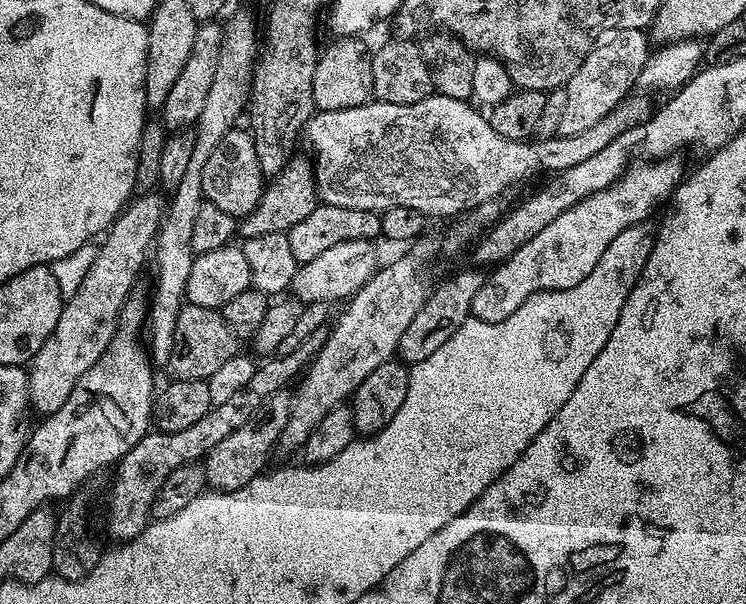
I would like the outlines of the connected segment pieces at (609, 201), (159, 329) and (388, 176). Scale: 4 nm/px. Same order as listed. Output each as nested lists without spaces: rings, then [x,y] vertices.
[[[670,155],[649,159],[649,164],[629,163],[619,180],[606,186],[606,190],[598,190],[590,194],[590,198],[582,198],[582,202],[570,206],[564,214],[558,214],[558,218],[554,218],[546,230],[534,234],[526,246],[485,275],[482,290],[474,294],[471,319],[502,322],[534,294],[570,290],[570,286],[578,286],[578,282],[582,282],[582,278],[586,278],[594,266],[598,266],[598,258],[602,258],[606,246],[610,246],[610,242],[614,242],[614,238],[618,238],[626,226],[645,223],[648,215],[680,187],[686,171],[676,159],[675,155]]]
[[[236,12],[229,18],[228,24],[223,25],[224,49],[222,58],[218,58],[218,70],[214,73],[214,83],[210,85],[210,94],[206,97],[206,103],[202,114],[196,119],[194,131],[196,134],[196,145],[194,155],[190,163],[186,165],[186,174],[182,174],[182,182],[171,193],[170,203],[167,205],[163,222],[160,224],[160,232],[156,235],[154,245],[154,264],[156,260],[156,285],[152,288],[152,296],[148,300],[148,318],[146,321],[146,344],[150,349],[150,356],[157,365],[167,365],[170,358],[170,350],[174,346],[174,326],[178,322],[178,314],[186,303],[186,280],[190,278],[190,266],[194,259],[192,250],[192,239],[194,238],[194,222],[198,215],[198,206],[206,203],[204,191],[202,190],[202,170],[206,166],[206,158],[214,154],[214,146],[226,138],[231,128],[237,127],[240,114],[245,113],[251,91],[252,74],[258,59],[258,44],[256,48],[256,24],[248,12]]]
[[[433,94],[422,98],[413,104],[395,104],[394,102],[386,102],[385,100],[373,99],[362,106],[354,106],[350,110],[330,110],[329,112],[317,111],[304,126],[302,133],[303,139],[308,139],[308,144],[312,147],[311,163],[314,165],[314,175],[316,177],[316,194],[323,203],[330,206],[350,206],[354,210],[370,210],[371,212],[387,210],[389,208],[413,208],[424,213],[425,217],[432,216],[456,216],[471,213],[473,210],[479,209],[480,205],[485,204],[488,200],[496,200],[499,195],[511,184],[518,180],[524,179],[531,172],[536,172],[541,168],[542,171],[548,172],[544,174],[555,174],[566,170],[570,166],[578,166],[578,162],[583,162],[586,158],[591,158],[594,154],[598,154],[598,150],[602,150],[602,146],[610,146],[610,142],[614,142],[614,138],[618,138],[618,134],[622,134],[626,130],[636,127],[638,124],[644,123],[646,119],[646,111],[644,112],[644,100],[637,94],[629,94],[621,100],[616,108],[610,110],[608,114],[594,126],[588,130],[573,136],[561,136],[559,134],[552,135],[548,139],[529,138],[526,140],[511,140],[510,138],[502,138],[502,134],[498,134],[498,130],[494,130],[491,119],[479,107],[471,108],[468,100],[459,100],[458,98],[450,98],[439,94]]]

